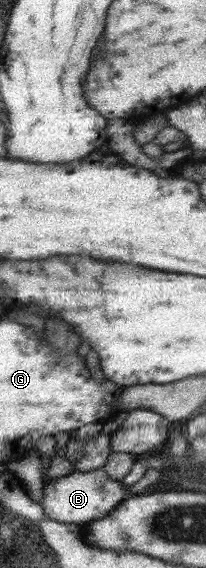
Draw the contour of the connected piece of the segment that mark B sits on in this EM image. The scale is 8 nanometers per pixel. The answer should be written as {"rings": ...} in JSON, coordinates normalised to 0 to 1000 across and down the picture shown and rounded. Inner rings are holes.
{"rings":[[[500,824],[413,833],[354,829],[214,852],[199,893],[209,903],[301,923],[408,926],[461,914],[500,912],[617,875],[612,859],[568,845],[539,845]]]}

